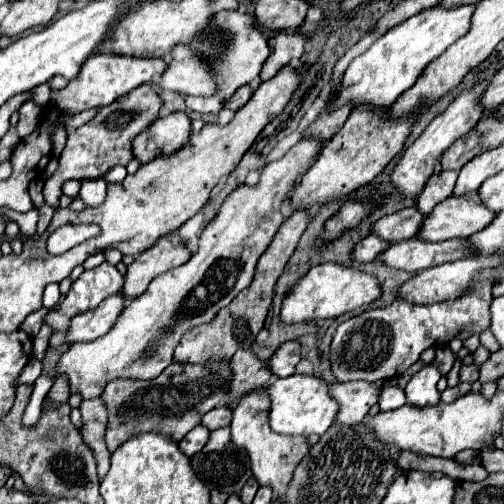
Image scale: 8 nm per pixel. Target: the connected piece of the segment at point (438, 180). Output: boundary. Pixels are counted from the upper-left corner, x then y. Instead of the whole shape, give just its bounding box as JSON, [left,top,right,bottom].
[415,172,457,214]

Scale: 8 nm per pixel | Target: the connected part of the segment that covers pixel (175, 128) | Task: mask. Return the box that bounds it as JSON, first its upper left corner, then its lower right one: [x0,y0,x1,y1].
[133,112,191,164]

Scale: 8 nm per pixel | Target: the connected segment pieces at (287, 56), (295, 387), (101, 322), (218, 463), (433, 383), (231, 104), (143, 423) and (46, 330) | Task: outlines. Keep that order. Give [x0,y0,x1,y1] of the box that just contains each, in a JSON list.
[[259,32,307,80],[267,376,337,436],[67,292,125,344],[191,428,251,494],[405,366,441,408],[225,86,253,110],[103,362,231,452],[33,324,51,360]]

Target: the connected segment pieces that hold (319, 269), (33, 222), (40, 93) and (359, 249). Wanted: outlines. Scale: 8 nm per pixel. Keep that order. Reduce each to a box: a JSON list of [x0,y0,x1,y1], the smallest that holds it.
[[281,264,381,324],[3,208,37,238],[32,83,51,106],[351,236,389,262]]

